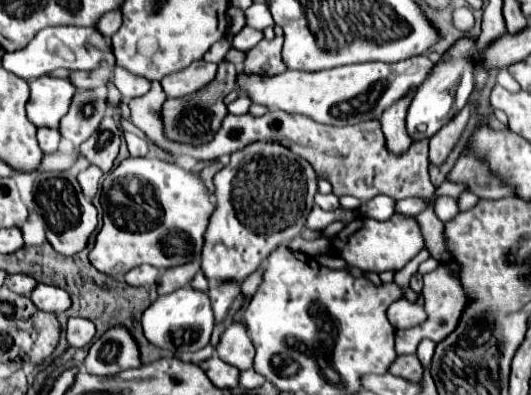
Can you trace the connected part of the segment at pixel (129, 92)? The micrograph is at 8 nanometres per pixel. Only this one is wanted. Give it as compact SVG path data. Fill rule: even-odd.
M116 68L114 70L114 80L112 82L120 90L124 102L130 102L132 98L144 96L150 90L150 82L148 80L144 80L140 76L132 76L130 72L124 72L124 68Z

